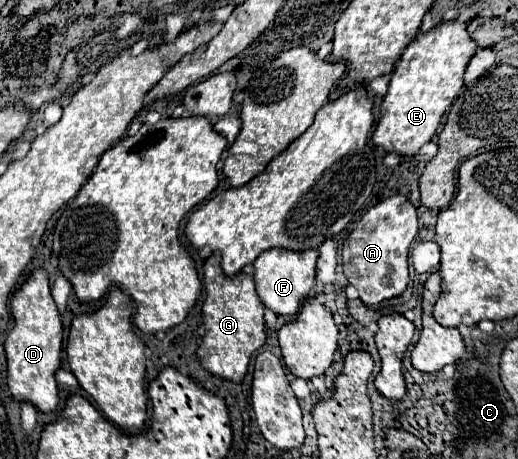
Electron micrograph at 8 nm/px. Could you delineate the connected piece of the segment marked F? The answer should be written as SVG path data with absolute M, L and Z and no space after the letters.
M268 249L268 253L262 253L256 261L256 291L266 307L270 307L280 317L294 317L300 309L300 303L304 297L312 291L316 283L316 261L318 261L318 249L304 249L300 253L292 249Z

